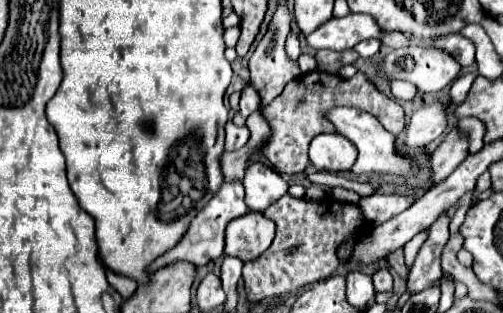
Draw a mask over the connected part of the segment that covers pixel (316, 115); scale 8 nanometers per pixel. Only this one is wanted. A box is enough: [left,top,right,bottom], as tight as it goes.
[261,70,405,174]

